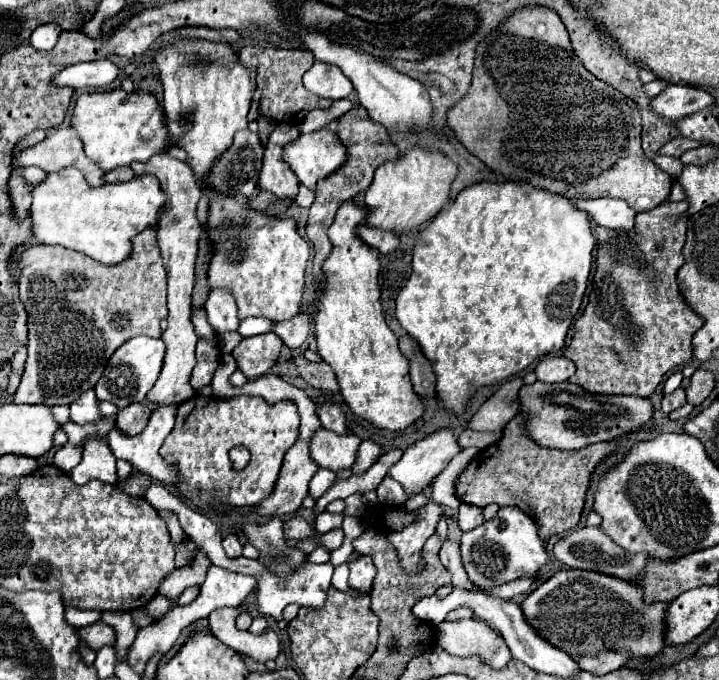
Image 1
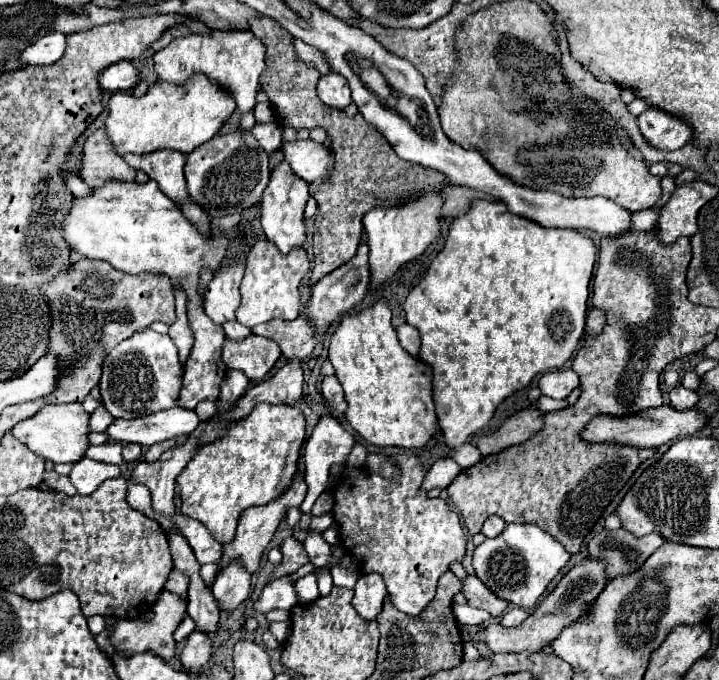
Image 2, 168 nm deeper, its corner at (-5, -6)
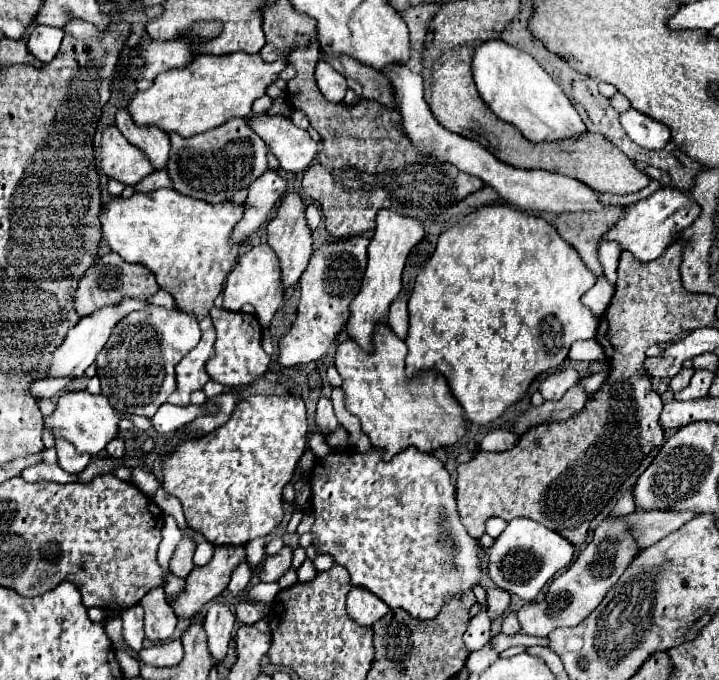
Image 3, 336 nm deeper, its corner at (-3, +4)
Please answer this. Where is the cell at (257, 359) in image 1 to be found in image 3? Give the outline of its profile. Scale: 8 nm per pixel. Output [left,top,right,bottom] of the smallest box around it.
[207,306,269,388]

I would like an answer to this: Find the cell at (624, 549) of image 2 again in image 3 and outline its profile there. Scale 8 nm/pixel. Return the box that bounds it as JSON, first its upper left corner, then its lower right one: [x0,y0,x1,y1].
[627,510,699,548]

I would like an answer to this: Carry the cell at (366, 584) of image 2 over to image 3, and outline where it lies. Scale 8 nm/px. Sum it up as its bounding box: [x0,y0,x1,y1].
[347,588,389,628]

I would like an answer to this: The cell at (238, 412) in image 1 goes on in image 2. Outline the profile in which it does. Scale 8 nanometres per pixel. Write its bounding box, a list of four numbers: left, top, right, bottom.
[175,402,305,542]

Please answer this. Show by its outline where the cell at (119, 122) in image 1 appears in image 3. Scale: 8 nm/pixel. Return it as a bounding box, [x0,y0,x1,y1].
[129,54,285,136]

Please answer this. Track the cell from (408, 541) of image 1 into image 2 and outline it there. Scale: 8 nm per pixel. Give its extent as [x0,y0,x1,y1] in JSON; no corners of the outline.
[333,454,467,616]

